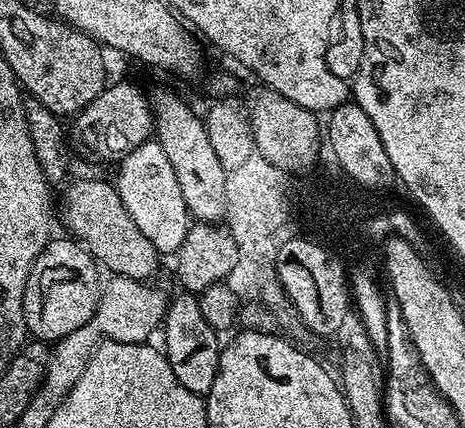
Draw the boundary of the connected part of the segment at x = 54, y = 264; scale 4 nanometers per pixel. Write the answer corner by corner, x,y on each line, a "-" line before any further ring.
70,237
58,238
48,242
37,256
27,277
23,297
23,319
27,333
44,344
53,344
61,336
77,332
81,324
88,322
99,306
101,291
100,267
95,259
78,241

